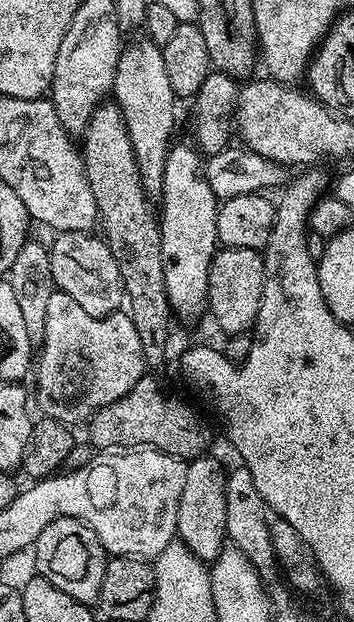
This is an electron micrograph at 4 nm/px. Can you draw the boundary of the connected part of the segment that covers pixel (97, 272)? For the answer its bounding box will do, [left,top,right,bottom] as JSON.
[48,231,123,317]

